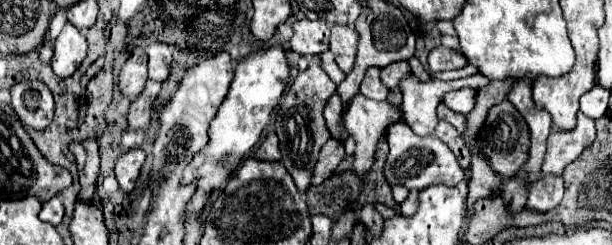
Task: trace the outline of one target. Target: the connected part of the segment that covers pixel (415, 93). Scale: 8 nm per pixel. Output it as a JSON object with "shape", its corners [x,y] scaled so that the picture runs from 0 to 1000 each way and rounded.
{"shape":[[[665,302],[652,335],[652,359],[658,384],[655,449],[662,473],[662,498],[678,531],[678,547],[698,555],[714,514],[714,424],[721,416],[724,384],[730,384],[730,367],[757,355],[783,363],[799,335],[799,322],[786,302],[737,327],[737,335],[724,335],[724,327],[688,335],[675,302]]]}

